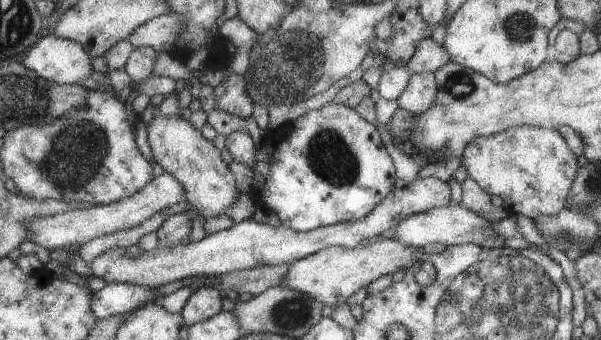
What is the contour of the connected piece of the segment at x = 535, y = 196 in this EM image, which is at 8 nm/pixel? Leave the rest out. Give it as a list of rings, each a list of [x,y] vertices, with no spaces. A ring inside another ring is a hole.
[[[529,125],[474,138],[459,159],[467,178],[472,178],[486,194],[499,196],[506,212],[521,214],[528,219],[563,210],[578,170],[576,156],[568,150],[556,129]]]

